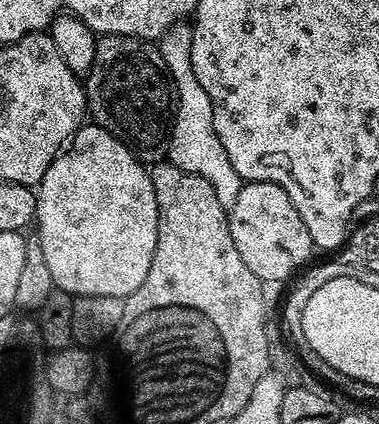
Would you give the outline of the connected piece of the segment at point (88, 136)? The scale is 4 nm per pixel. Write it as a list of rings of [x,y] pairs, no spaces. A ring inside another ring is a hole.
[[[78,127],[61,154],[51,161],[36,193],[35,239],[41,244],[43,258],[58,292],[66,291],[61,293],[72,297],[90,295],[124,300],[143,285],[143,277],[147,277],[147,269],[151,269],[151,257],[155,257],[157,202],[146,164],[127,144],[102,127]]]

